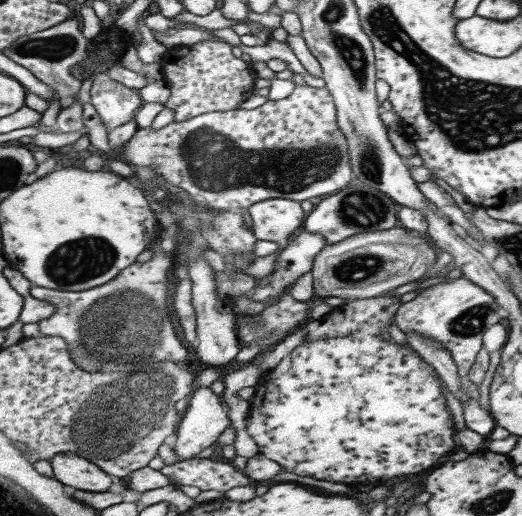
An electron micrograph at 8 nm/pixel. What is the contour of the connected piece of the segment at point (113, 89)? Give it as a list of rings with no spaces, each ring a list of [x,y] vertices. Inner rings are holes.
[[[105,72],[97,73],[91,79],[89,96],[89,104],[96,110],[100,120],[103,121],[107,130],[133,120],[131,119],[131,116],[135,115],[137,110],[143,104],[143,101],[139,99],[137,90],[127,88],[126,86],[123,86],[123,84],[111,80]]]

